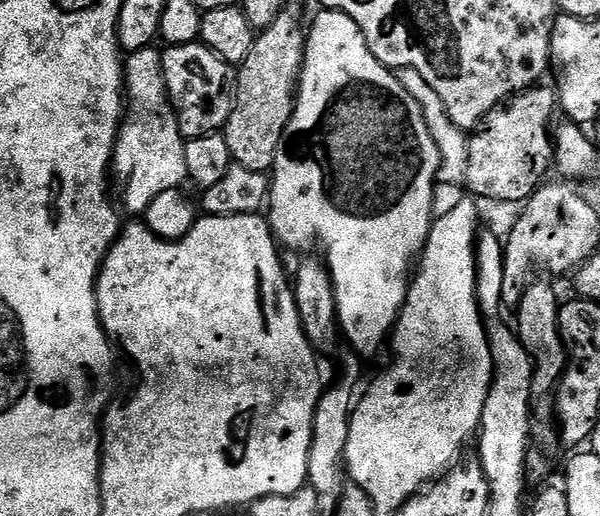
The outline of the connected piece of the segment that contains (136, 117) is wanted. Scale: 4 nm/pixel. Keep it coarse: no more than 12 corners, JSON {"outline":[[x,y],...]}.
{"outline":[[161,49],[127,53],[111,171],[123,211],[188,180]]}

